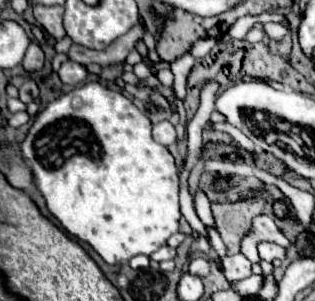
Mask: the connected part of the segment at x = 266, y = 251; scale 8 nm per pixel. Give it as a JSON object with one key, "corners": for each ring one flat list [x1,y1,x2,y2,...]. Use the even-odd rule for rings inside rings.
{"corners":[[260,242,258,244,258,254,260,254,262,260,272,262,274,258,280,258,280,254,286,254,286,248,282,248,278,244,272,244,272,242]]}

